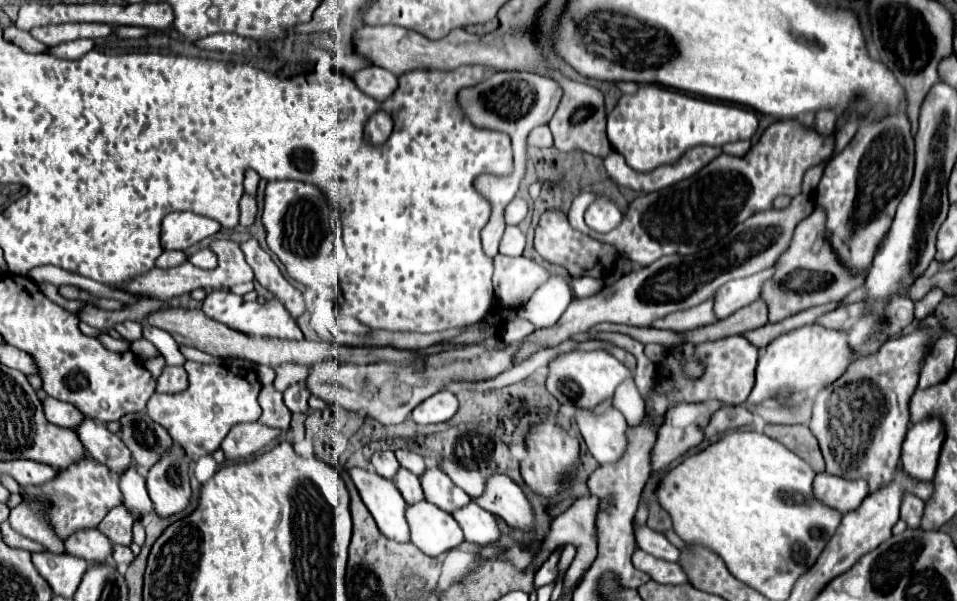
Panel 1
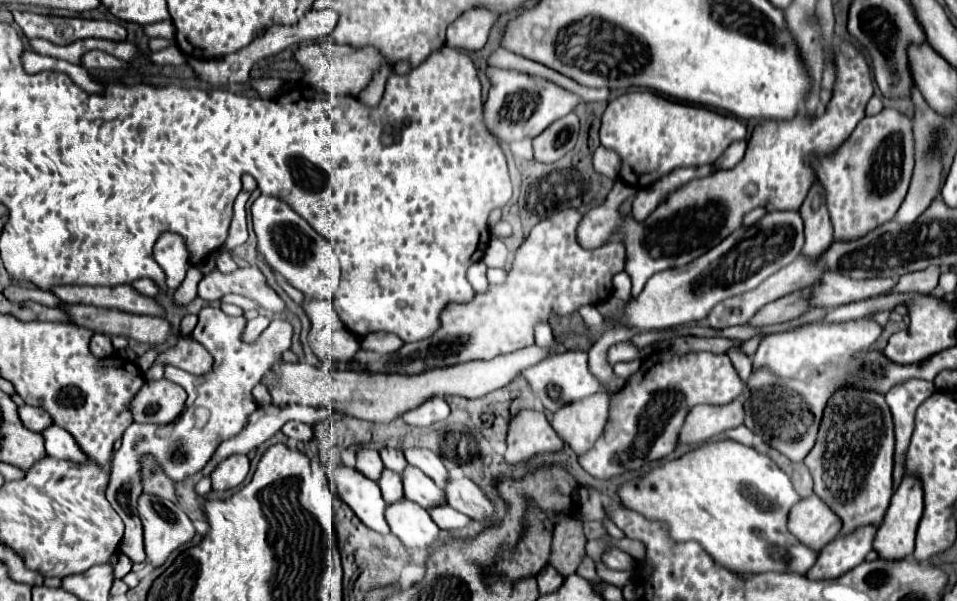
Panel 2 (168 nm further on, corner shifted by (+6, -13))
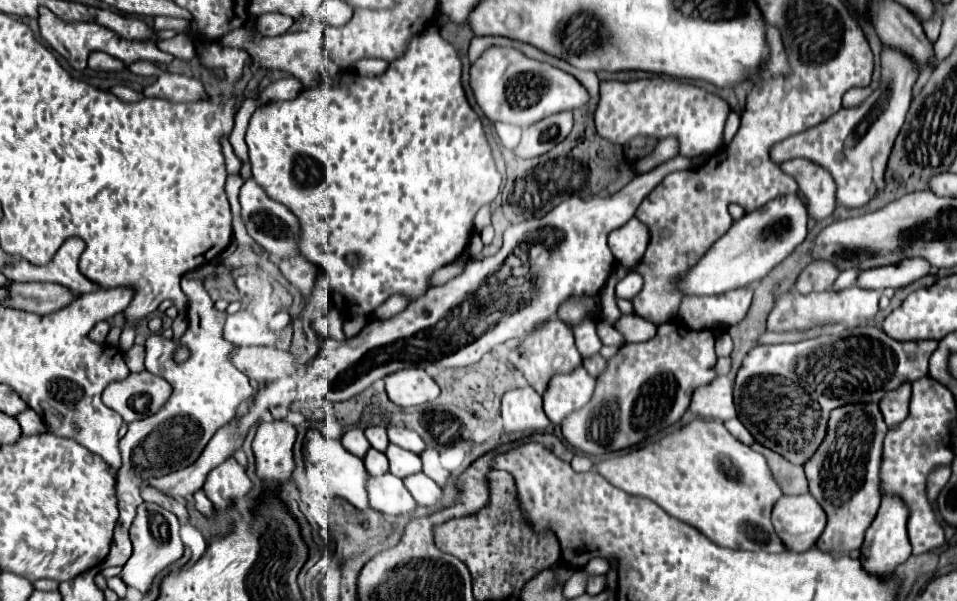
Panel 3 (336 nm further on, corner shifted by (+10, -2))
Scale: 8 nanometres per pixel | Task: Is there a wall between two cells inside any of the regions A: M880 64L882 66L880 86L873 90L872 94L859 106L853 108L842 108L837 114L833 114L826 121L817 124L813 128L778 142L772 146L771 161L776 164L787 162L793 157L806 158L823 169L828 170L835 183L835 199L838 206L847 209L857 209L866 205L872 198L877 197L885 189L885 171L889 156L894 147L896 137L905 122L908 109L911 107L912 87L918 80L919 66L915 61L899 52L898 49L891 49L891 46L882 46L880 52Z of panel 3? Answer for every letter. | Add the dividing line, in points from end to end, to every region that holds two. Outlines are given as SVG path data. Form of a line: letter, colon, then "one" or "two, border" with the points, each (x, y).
A: one

